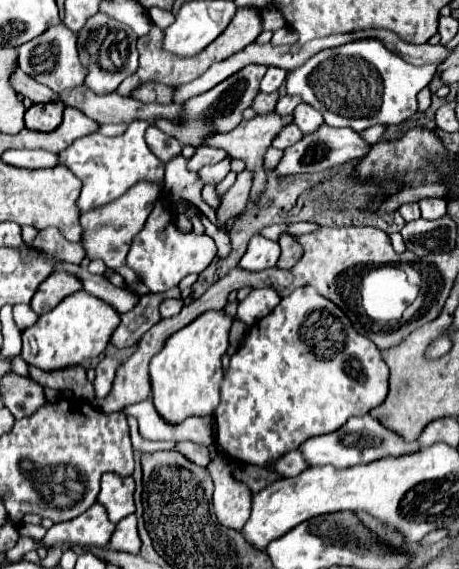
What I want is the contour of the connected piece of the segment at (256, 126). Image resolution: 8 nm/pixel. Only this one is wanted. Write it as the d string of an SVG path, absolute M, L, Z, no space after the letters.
M258 114L252 120L242 120L234 130L230 132L212 132L204 138L206 146L214 146L214 148L222 148L228 152L228 156L232 158L240 158L246 162L246 168L253 174L253 183L249 194L249 202L256 204L260 200L266 183L266 170L262 166L262 158L264 152L268 150L272 138L282 130L282 126L286 126L292 120L292 116L278 116L278 114Z

